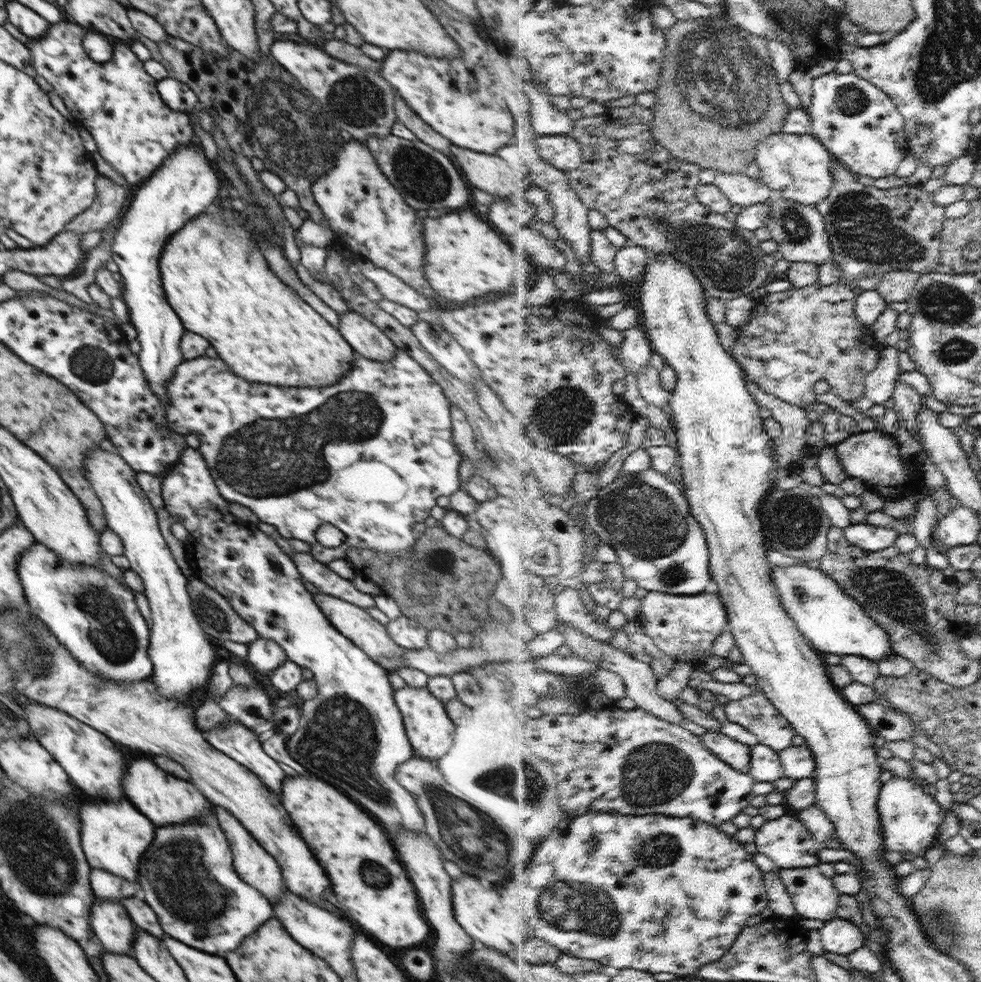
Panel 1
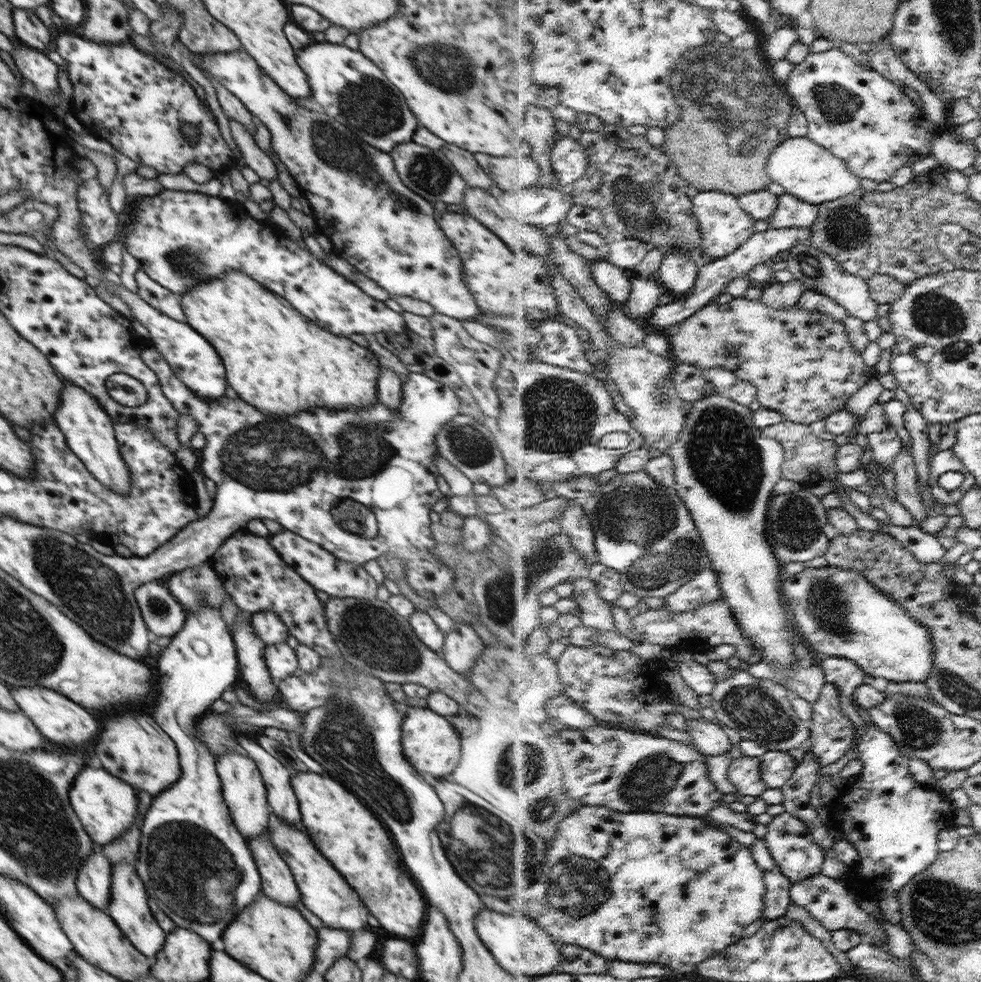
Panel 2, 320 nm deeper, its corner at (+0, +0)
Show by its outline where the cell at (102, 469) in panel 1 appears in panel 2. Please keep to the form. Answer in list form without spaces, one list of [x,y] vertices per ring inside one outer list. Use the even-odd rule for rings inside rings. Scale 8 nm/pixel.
[[[62,379],[60,406],[55,412],[55,422],[64,433],[67,445],[104,486],[110,487],[119,495],[127,495],[130,490],[130,471],[120,456],[119,444],[113,429],[114,422],[94,395],[68,379]]]

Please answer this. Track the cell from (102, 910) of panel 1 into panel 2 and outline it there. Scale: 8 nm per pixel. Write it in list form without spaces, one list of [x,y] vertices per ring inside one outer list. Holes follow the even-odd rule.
[[[93,842],[93,851],[80,865],[75,880],[79,894],[106,914],[111,899],[112,869],[111,862],[104,854],[103,846]]]

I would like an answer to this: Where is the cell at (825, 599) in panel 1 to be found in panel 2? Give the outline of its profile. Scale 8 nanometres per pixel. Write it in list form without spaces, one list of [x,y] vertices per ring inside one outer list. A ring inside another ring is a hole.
[[[831,565],[825,568],[805,568],[802,572],[785,575],[783,590],[789,598],[793,621],[815,653],[851,658],[874,678],[882,677],[895,682],[925,682],[932,677],[937,658],[933,632],[914,616],[910,616],[893,596],[882,592],[860,572]]]

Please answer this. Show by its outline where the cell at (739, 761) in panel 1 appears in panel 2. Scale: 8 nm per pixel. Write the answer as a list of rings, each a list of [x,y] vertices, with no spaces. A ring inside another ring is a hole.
[[[745,755],[732,759],[728,777],[738,792],[744,795],[761,797],[769,789],[763,777],[763,757]]]

